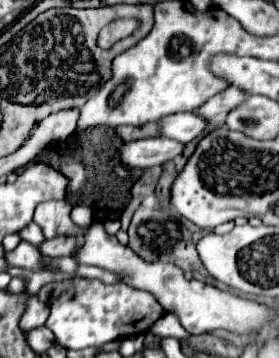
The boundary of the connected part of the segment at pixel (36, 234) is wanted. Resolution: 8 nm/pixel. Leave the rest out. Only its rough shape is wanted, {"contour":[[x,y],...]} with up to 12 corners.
{"contour":[[35,222],[19,232],[21,240],[36,246],[45,240]]}

